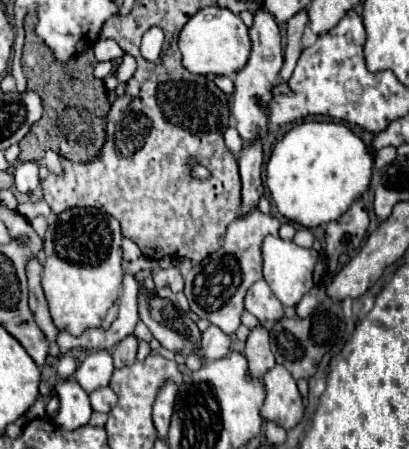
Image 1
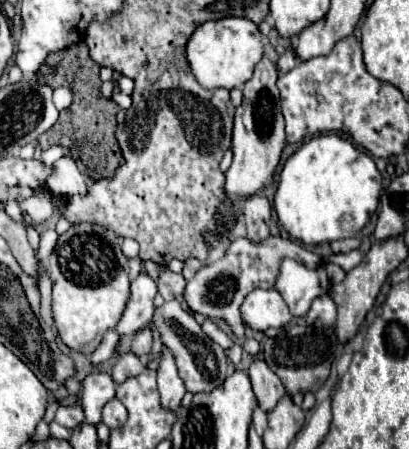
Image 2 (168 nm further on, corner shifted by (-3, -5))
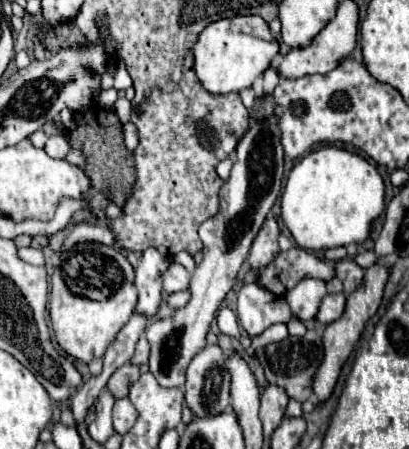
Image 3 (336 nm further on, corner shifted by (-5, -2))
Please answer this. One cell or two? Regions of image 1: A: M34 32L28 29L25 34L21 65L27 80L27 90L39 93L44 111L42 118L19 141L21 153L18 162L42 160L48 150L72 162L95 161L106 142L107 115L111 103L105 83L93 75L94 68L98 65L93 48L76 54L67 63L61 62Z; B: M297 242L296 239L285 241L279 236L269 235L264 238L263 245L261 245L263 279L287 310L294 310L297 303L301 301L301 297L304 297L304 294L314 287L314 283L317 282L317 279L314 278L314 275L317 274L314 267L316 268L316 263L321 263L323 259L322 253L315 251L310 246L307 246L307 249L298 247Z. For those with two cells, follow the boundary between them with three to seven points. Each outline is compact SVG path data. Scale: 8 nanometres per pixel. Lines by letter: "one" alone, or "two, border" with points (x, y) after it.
A: one
B: one

